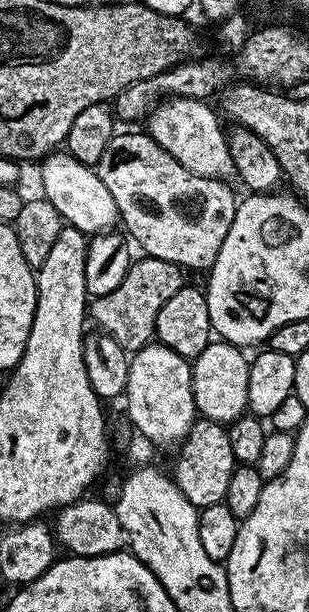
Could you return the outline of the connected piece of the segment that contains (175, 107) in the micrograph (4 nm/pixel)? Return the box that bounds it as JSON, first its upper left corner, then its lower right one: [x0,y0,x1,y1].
[147,97,235,180]

